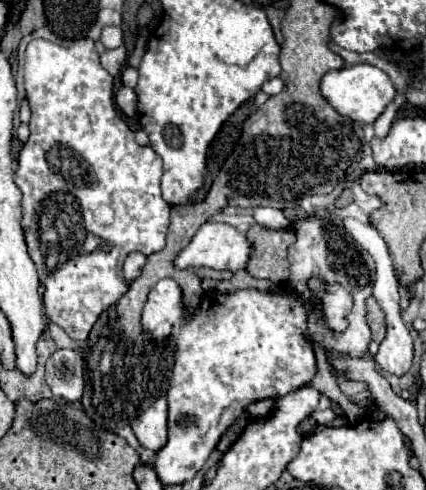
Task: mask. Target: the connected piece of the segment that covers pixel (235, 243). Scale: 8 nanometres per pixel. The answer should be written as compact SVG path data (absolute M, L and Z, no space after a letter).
M205 222L199 228L199 232L193 236L193 240L187 244L187 248L179 252L179 256L175 258L175 266L177 268L189 268L189 266L191 268L199 268L199 266L207 266L207 268L215 268L215 270L237 272L241 268L247 268L247 260L251 260L251 252L253 252L251 242L237 228L233 228L229 224Z

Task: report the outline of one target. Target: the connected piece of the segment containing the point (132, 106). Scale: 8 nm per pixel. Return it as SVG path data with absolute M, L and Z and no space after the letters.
M121 86L115 93L115 103L119 110L125 114L126 117L132 118L137 114L137 94L133 88Z

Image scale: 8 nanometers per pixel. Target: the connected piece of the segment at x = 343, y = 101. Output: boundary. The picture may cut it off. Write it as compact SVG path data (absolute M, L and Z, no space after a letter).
M355 64L355 66L345 66L339 70L331 70L321 78L321 96L341 114L347 116L355 122L365 122L373 124L377 116L385 110L385 106L393 100L395 96L395 86L391 84L389 76L371 66L371 64Z

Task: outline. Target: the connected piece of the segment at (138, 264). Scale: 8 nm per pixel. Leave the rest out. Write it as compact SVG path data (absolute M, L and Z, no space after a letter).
M132 252L127 256L123 263L123 274L126 280L133 282L137 276L140 276L142 268L146 263L146 256L140 252Z

